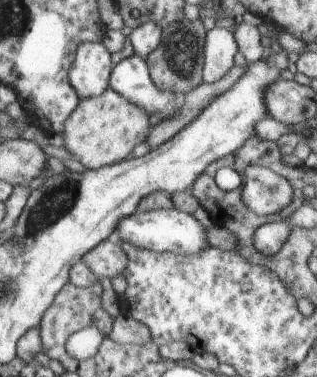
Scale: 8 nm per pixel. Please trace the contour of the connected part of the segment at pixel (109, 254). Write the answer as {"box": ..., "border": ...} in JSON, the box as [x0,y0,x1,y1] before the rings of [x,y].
{"box":[83,238,129,279],"border":[[[116,238],[102,242],[92,252],[87,253],[83,260],[89,265],[91,274],[97,274],[102,279],[124,275],[129,266],[125,246]]]}

